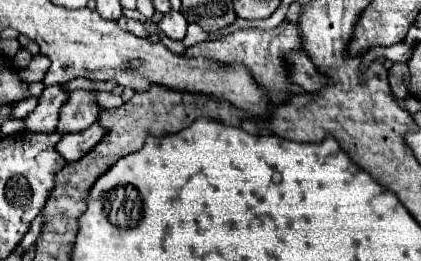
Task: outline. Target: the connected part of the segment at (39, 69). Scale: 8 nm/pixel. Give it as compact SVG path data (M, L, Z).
M39 53L33 56L33 59L29 63L29 65L24 69L31 69L31 70L24 70L21 72L21 78L27 84L31 84L34 82L41 82L50 67L51 62L48 57L44 56L43 54Z

